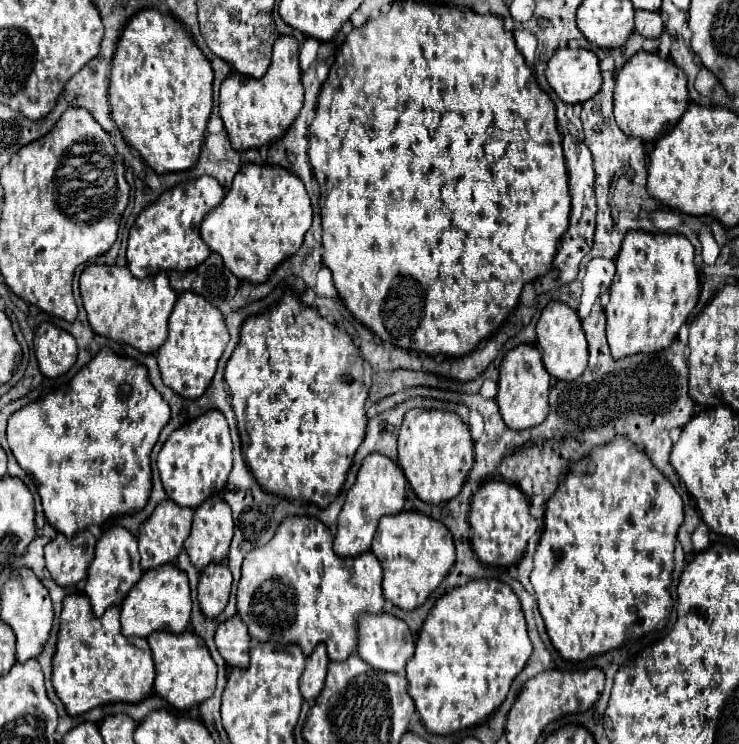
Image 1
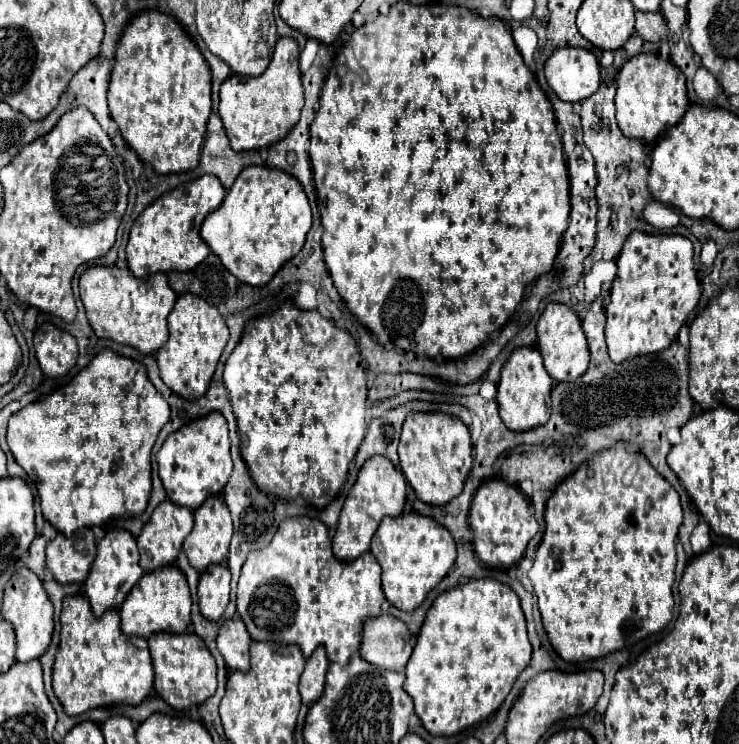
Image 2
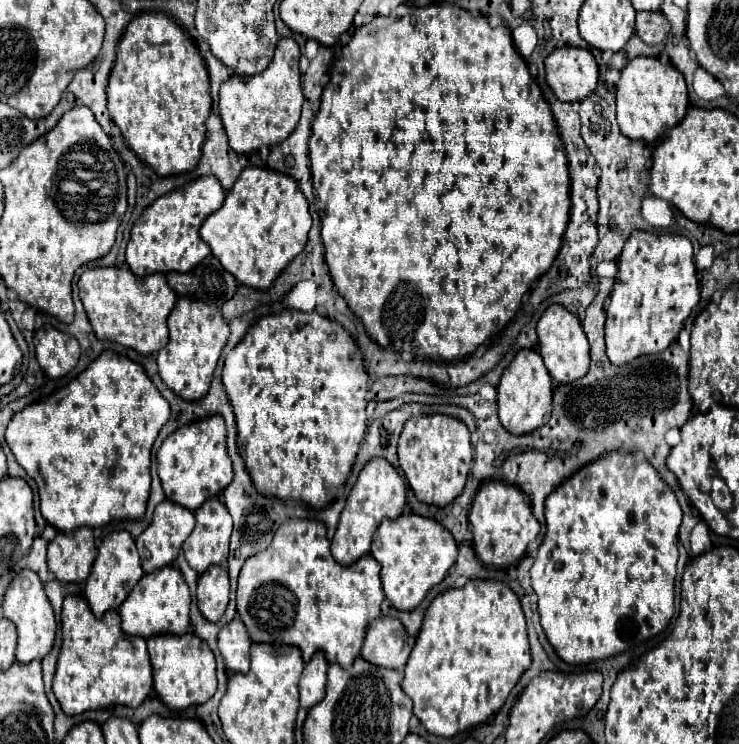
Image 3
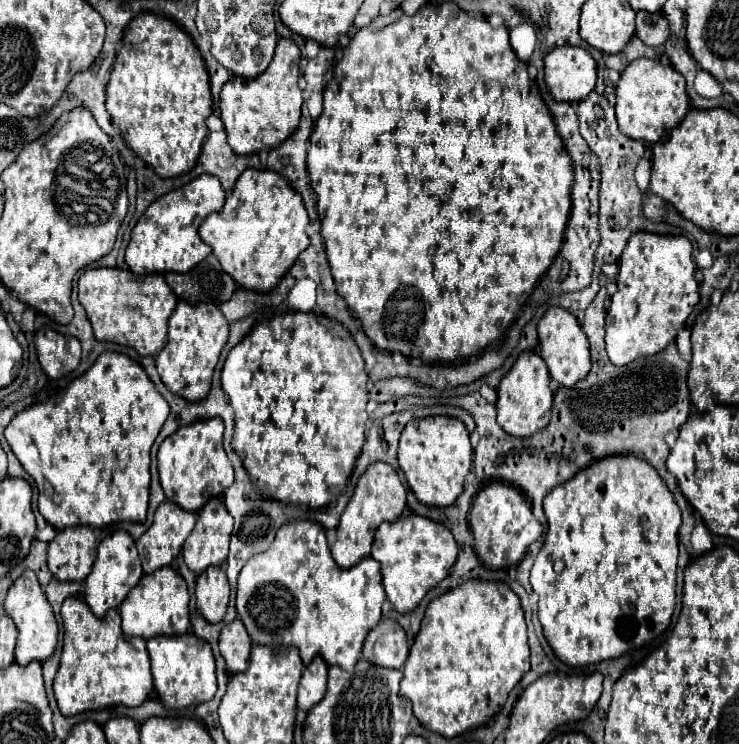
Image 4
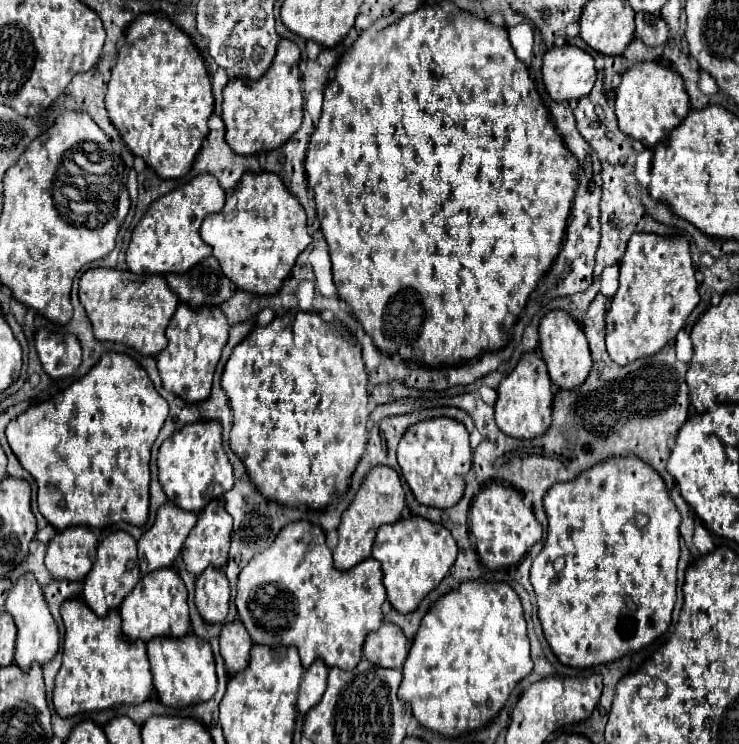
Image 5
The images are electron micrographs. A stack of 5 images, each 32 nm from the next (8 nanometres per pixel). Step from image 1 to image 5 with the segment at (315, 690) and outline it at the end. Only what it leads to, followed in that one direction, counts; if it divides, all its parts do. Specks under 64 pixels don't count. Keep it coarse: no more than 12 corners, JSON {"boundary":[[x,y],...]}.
{"boundary":[[316,658],[304,670],[298,690],[300,712],[326,692],[328,666]]}

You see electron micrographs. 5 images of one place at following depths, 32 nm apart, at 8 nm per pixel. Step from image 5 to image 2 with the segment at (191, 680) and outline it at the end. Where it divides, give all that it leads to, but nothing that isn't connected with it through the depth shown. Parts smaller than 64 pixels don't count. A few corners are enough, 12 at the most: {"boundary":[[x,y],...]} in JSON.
{"boundary":[[194,634],[148,638],[154,690],[172,708],[216,690],[216,662]]}

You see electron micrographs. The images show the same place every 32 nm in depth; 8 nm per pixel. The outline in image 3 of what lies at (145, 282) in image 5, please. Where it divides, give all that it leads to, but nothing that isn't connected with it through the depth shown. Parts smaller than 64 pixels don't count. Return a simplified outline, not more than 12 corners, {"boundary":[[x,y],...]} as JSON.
{"boundary":[[88,268],[78,288],[100,340],[140,354],[168,342],[164,274]]}

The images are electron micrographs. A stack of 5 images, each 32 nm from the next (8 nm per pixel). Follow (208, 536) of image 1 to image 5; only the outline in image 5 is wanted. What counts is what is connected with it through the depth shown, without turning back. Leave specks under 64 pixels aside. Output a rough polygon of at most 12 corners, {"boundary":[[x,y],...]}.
{"boundary":[[220,500],[198,514],[182,558],[194,576],[228,560],[232,516]]}

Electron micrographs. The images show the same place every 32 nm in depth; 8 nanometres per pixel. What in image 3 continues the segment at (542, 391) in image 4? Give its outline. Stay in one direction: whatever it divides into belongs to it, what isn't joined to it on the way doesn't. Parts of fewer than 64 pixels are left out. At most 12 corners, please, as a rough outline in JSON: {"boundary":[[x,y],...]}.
{"boundary":[[524,348],[502,372],[496,400],[512,434],[550,420],[552,378]]}

